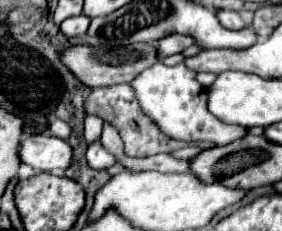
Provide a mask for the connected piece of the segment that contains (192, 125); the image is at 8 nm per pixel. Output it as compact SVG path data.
M156 63L144 73L140 73L130 85L136 91L136 99L140 101L142 111L148 117L152 117L156 125L172 139L200 141L210 145L228 145L246 135L244 127L224 123L208 111L208 91L196 81L196 71L188 69L184 63L174 67Z

